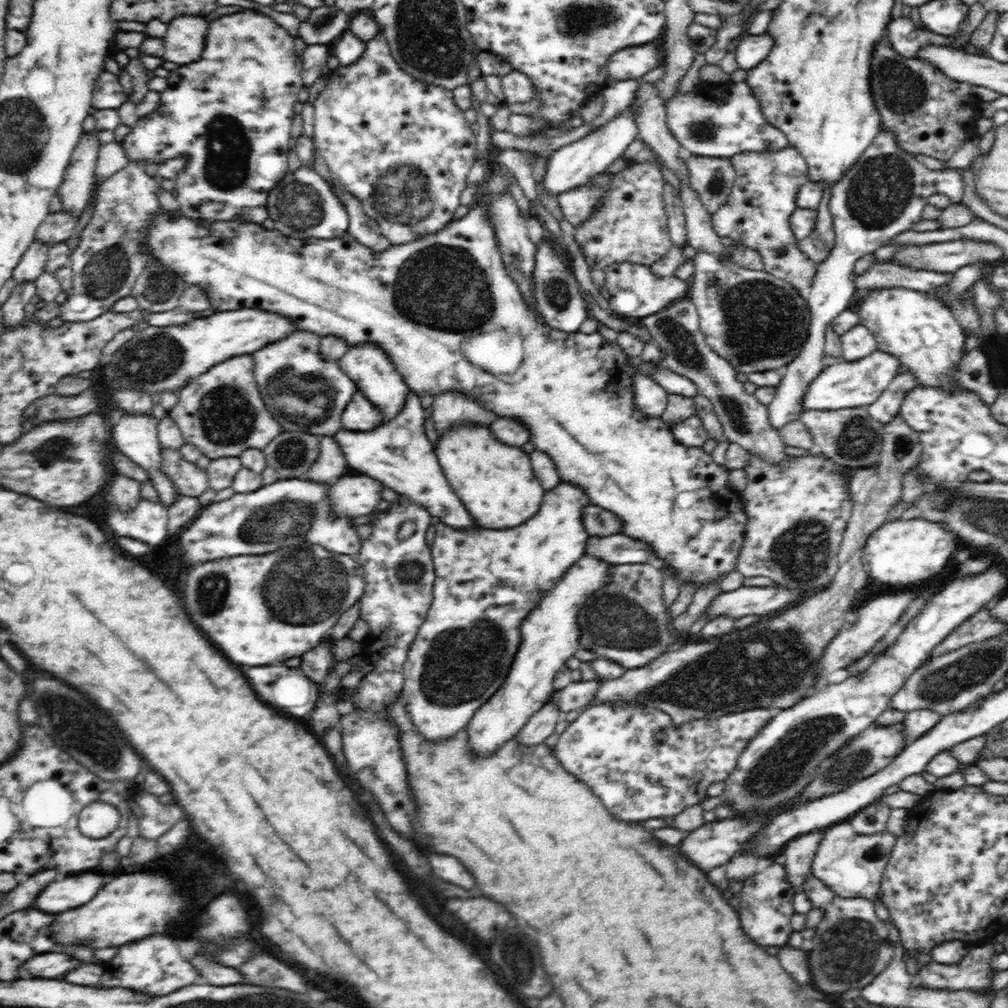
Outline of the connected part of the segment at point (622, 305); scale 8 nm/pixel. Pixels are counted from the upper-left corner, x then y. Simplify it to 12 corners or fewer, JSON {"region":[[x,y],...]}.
{"region":[[630,262],[605,269],[609,307],[626,320],[688,296],[689,281]]}

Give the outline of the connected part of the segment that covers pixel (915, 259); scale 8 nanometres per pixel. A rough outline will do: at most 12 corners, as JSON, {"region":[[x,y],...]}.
{"region":[[991,242],[903,245],[898,265],[953,273],[962,265],[1003,262]]}

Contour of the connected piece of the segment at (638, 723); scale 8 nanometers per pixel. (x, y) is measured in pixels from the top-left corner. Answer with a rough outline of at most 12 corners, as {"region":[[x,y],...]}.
{"region":[[585,710],[556,759],[620,820],[676,816],[774,711]]}

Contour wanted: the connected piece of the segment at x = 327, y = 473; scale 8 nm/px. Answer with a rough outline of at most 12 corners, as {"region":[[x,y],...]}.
{"region":[[332,436],[304,477],[334,484],[347,476],[346,457]]}

